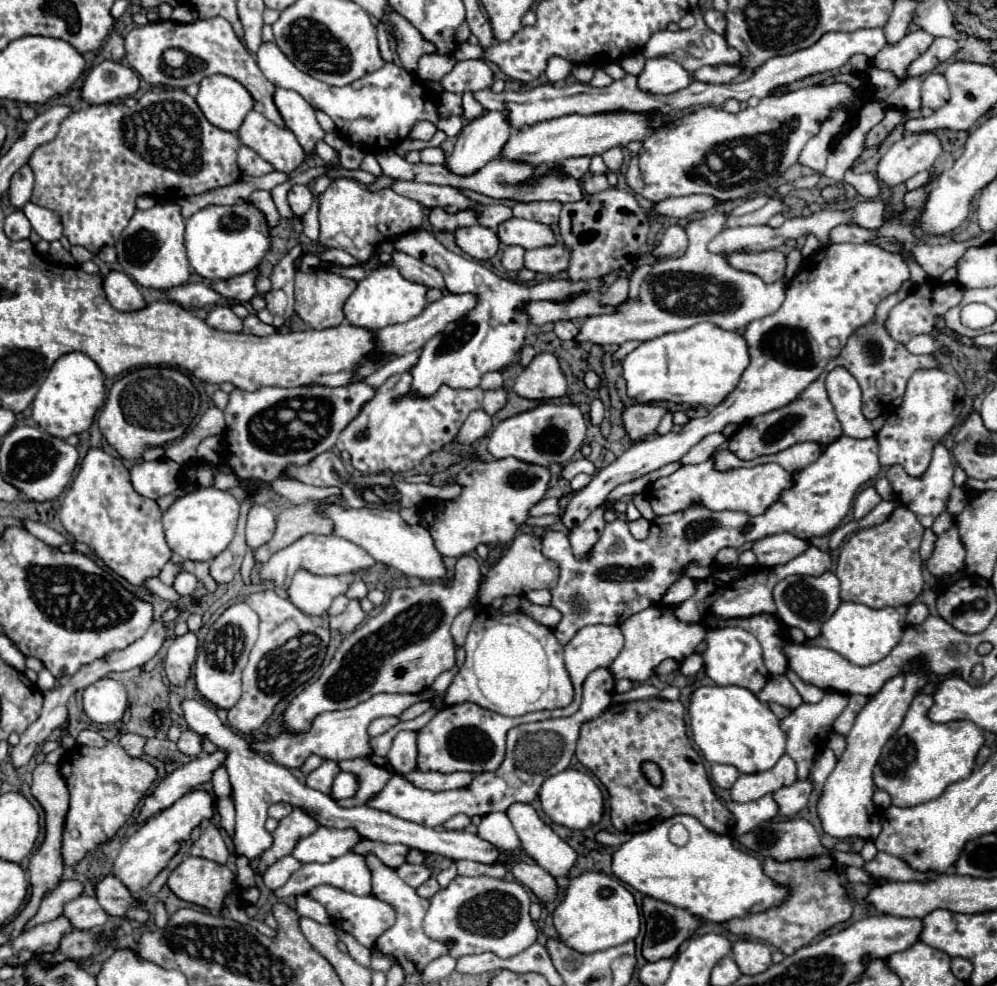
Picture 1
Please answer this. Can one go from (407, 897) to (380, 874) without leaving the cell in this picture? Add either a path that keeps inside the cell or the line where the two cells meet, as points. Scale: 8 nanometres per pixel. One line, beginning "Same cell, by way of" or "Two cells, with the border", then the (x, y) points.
Same cell, by way of (394, 890)

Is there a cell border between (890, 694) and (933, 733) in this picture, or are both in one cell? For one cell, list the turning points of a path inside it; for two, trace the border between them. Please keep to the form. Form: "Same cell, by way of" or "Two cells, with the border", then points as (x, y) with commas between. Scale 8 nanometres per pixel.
Two cells, with the border (876, 789), (872, 773), (877, 765), (883, 746), (899, 729), (913, 698), (920, 693)

